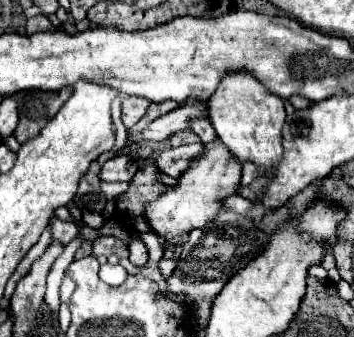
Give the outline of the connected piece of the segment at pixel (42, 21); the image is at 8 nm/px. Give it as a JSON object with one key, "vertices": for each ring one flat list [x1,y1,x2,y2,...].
{"vertices":[[34,16,34,18,30,18,28,20,28,24,26,24,26,34,30,36,30,34,36,34,36,32,40,32,40,30,48,30,48,32,54,32,56,30,56,26,52,26,50,22,48,22,48,18,46,16]]}

